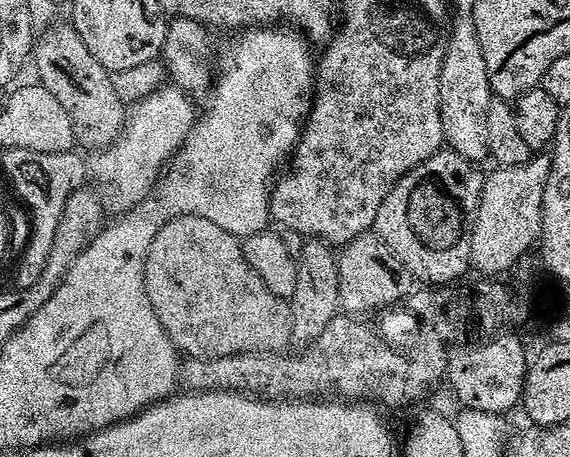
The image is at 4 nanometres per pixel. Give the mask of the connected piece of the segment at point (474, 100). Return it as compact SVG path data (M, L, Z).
M463 19L454 24L451 47L443 66L443 129L450 150L476 165L482 164L482 159L493 151L491 99L493 92L479 35L474 22Z

